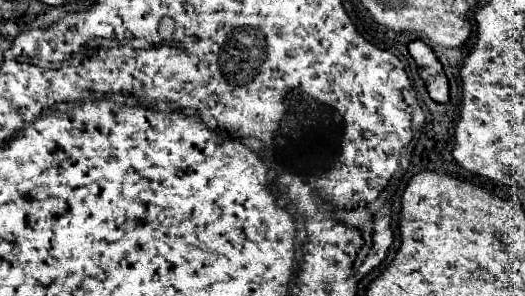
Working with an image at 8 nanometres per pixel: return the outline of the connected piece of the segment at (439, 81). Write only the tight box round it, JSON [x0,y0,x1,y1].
[407,40,449,102]

